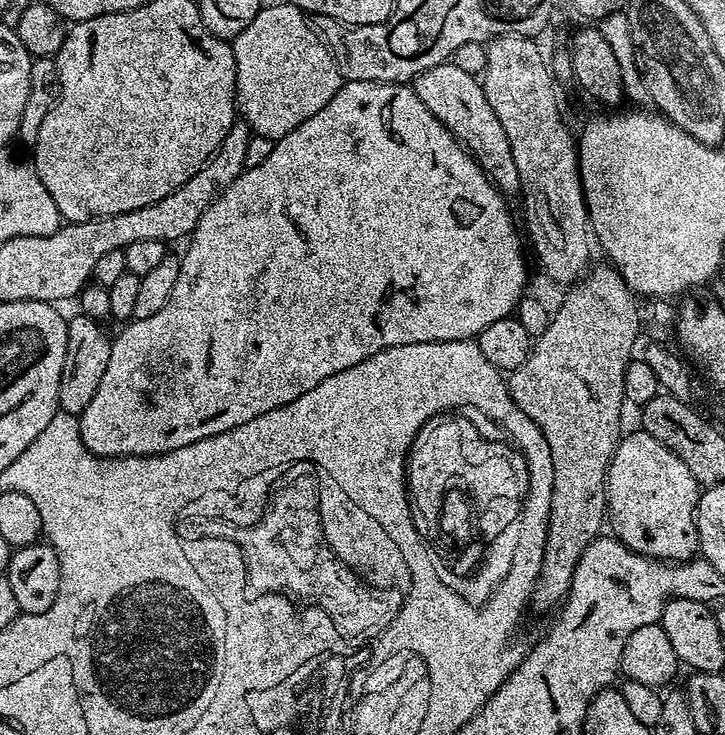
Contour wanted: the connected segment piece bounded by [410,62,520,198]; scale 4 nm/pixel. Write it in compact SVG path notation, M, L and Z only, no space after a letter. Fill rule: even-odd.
M445 62L422 70L411 81L410 87L416 91L418 98L422 98L426 110L442 121L449 132L476 157L480 169L488 175L492 185L500 189L501 196L515 197L520 191L518 166L514 166L514 154L510 150L506 130L502 130L498 114L494 114L494 110L490 110L490 102L486 102L483 83L455 62Z

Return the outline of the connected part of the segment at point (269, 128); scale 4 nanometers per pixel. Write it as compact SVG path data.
M295 3L288 4L272 4L261 7L260 13L254 18L254 22L250 22L250 26L246 26L246 30L242 30L242 34L238 37L238 67L236 70L236 107L239 115L248 123L249 128L257 136L264 136L267 140L277 141L282 139L286 134L290 134L290 130L294 130L298 126L302 126L302 122L306 122L306 118L314 118L314 114L318 114L318 110L322 110L322 106L326 106L326 102L330 102L330 98L334 98L334 94L338 94L342 77L338 66L334 62L334 58L330 54L330 50L320 41L320 36L312 27L309 17L296 7Z

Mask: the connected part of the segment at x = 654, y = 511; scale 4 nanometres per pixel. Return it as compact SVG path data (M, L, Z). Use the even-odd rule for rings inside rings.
M635 430L617 444L611 462L608 463L606 481L606 516L616 539L638 554L661 562L687 562L697 555L699 534L696 529L696 505L698 485L694 474L690 474L686 462L678 458L658 438L650 438L642 430Z

